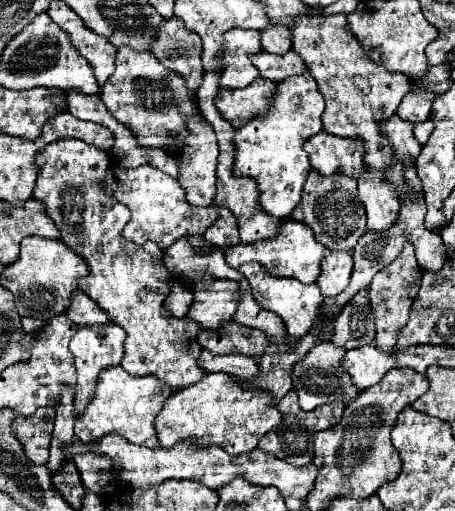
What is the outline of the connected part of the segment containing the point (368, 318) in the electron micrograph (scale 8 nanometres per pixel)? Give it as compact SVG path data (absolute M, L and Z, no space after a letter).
M361 288L361 292L357 292L357 296L353 296L349 304L345 304L345 308L335 318L333 328L335 328L333 344L345 350L359 348L373 342L375 316L373 310L369 308L367 288Z

